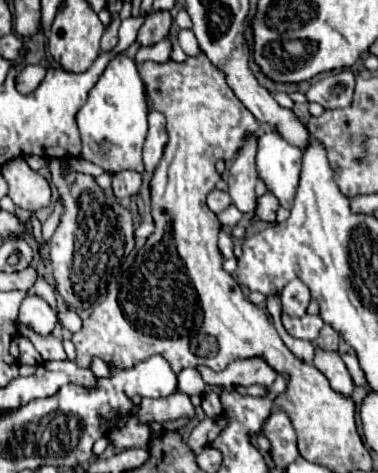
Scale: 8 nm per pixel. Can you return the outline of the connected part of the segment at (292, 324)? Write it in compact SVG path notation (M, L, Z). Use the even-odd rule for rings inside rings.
M282 312L282 324L288 330L290 336L300 338L300 340L310 340L314 342L324 326L324 320L316 314L316 316L302 316L302 318L292 318L286 312Z

